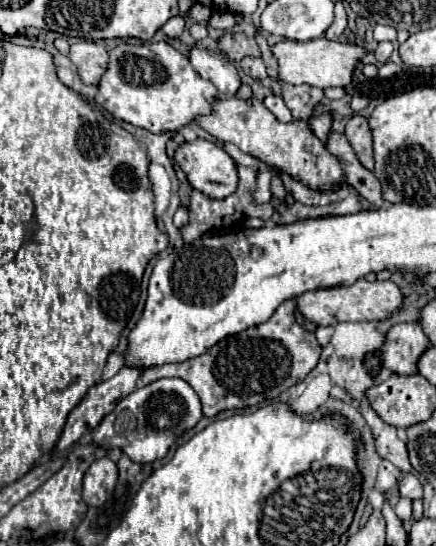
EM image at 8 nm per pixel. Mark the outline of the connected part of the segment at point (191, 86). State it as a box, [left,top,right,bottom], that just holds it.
[95,43,221,135]

